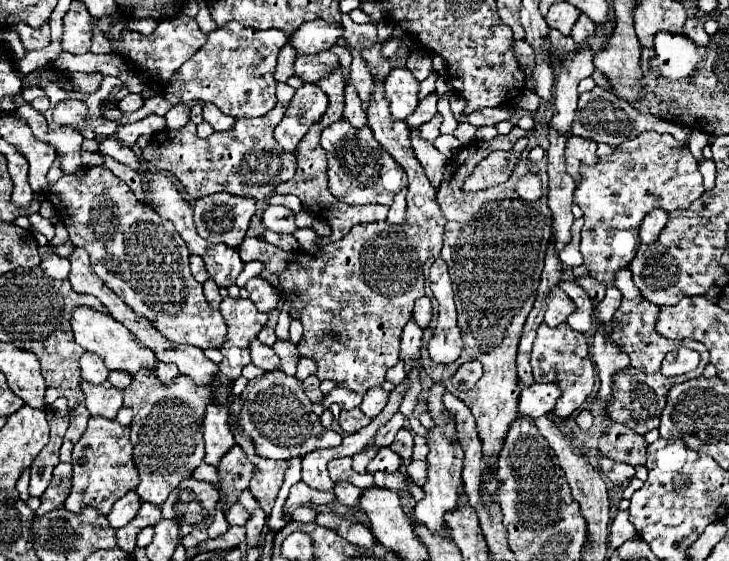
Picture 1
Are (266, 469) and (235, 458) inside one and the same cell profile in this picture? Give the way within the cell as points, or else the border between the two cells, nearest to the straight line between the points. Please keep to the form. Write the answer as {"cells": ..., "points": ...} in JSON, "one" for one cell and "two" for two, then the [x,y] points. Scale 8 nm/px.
{"cells":"two","points":[[236,443],[239,446],[241,446],[241,448],[245,451],[247,458],[253,463],[254,466],[254,476],[250,479],[248,489]]}

